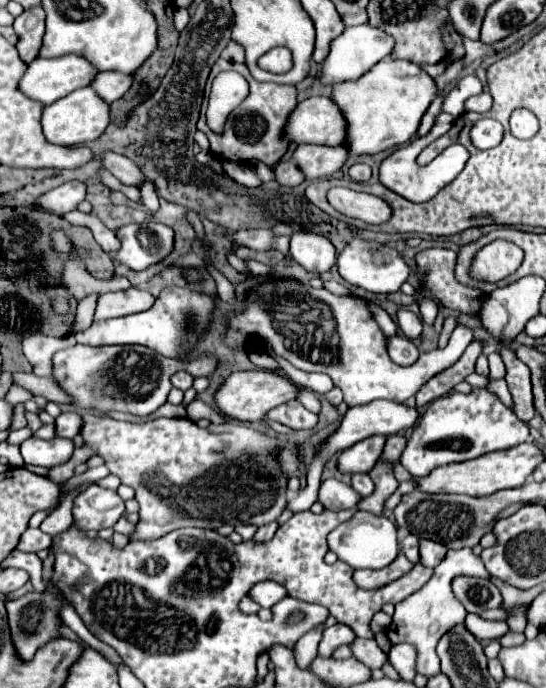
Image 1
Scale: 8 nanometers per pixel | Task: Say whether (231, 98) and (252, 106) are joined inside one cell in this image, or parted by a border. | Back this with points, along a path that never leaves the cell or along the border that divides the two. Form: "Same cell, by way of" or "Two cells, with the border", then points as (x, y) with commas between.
Two cells, with the border (224, 125), (225, 121), (227, 120), (227, 117), (247, 98), (250, 89), (249, 83), (247, 83), (245, 77), (243, 77), (240, 73), (232, 71)

